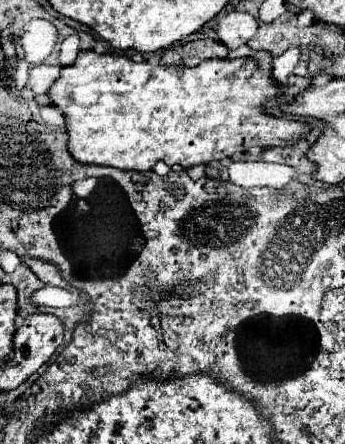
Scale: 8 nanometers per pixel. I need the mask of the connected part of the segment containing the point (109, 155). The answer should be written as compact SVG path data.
M81 51L73 65L61 69L59 79L53 83L47 95L67 117L67 147L77 161L117 169L149 171L161 159L169 167L181 165L183 169L189 169L193 165L221 161L235 153L245 153L255 145L263 149L295 145L295 141L309 135L309 123L273 117L263 111L265 103L281 97L285 89L281 83L273 81L271 61L271 53L257 51L243 59L209 59L197 67L175 67L153 65L147 61L137 63L123 55Z

